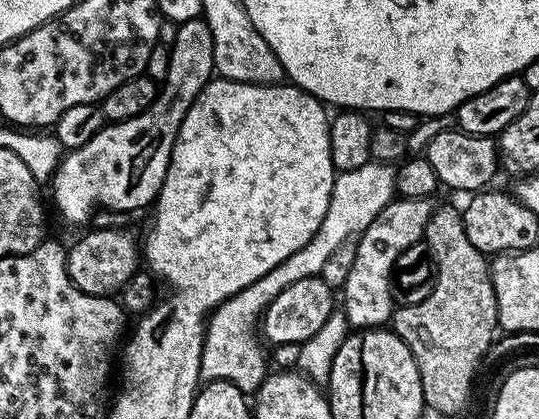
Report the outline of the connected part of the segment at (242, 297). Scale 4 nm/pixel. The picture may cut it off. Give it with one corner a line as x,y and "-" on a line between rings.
369,163
358,170
349,170
336,175
333,190
329,198
329,210
325,210
325,218
321,218
321,226
309,238
301,250
289,254
285,262
273,266
269,274
257,278
253,286
245,286
237,294
233,294
224,304
210,313
203,333
203,349
201,350
200,377
204,381
224,380
233,382
245,394
253,394
263,385
269,374
267,356
263,353
264,341
261,339
261,321
263,312
285,290
285,286
293,286
293,282
301,282
301,278
318,276
321,266
325,266
329,254
341,247
346,240
355,240
359,233
365,231
369,222
385,210
392,200
396,199
395,164

